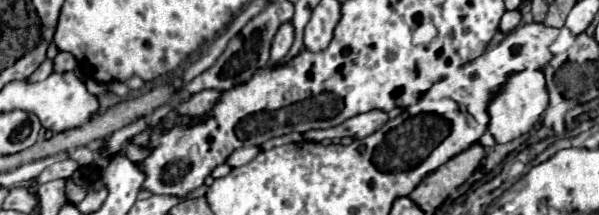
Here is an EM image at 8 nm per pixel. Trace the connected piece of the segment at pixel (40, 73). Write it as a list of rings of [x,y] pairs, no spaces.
[[[44,60],[44,62],[38,66],[36,74],[32,74],[32,78],[28,78],[28,80],[30,80],[30,82],[38,82],[38,80],[48,78],[52,72],[54,72],[54,64],[52,64],[52,60]]]

